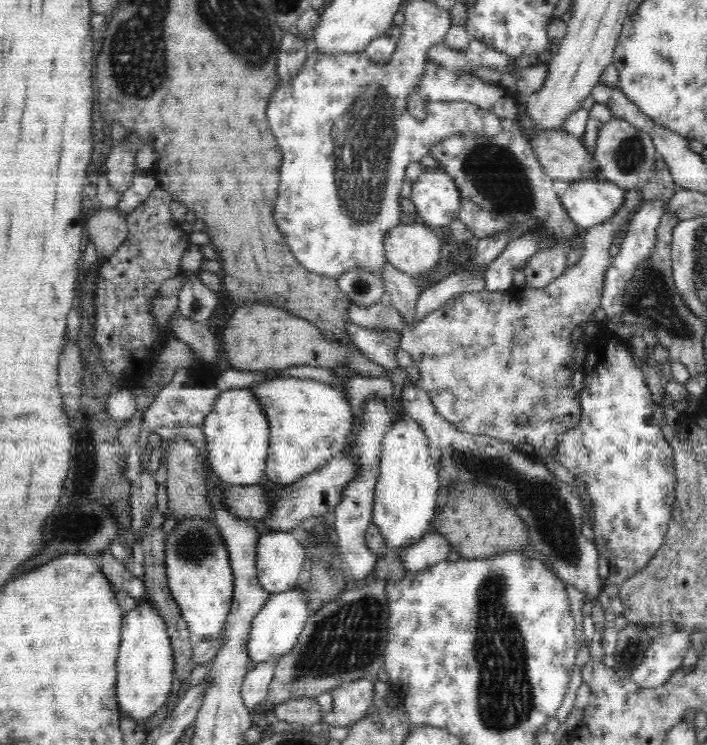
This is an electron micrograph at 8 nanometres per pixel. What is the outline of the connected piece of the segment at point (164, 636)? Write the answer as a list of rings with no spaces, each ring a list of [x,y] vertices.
[[[142,598],[133,610],[124,613],[119,655],[116,664],[116,698],[119,712],[143,724],[168,700],[174,682],[172,639],[166,621],[154,605]]]

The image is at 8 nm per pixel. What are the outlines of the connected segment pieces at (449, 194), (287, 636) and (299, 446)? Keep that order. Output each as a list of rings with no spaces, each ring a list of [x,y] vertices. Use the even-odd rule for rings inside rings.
[[[428,168],[413,182],[411,200],[420,222],[433,229],[448,227],[460,214],[460,191],[440,168]]]
[[[294,586],[284,592],[274,593],[266,600],[266,604],[260,608],[256,618],[252,620],[248,634],[248,655],[250,660],[256,663],[275,660],[277,663],[281,656],[288,654],[298,644],[298,638],[306,622],[311,617],[312,611],[306,601],[306,591]]]
[[[282,376],[250,386],[248,390],[259,399],[270,427],[265,480],[274,480],[280,484],[298,482],[302,476],[326,466],[336,454],[350,449],[355,431],[352,424],[356,417],[347,394],[340,386]]]

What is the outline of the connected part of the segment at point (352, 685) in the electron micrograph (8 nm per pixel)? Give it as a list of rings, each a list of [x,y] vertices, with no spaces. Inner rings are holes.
[[[371,678],[346,682],[332,689],[332,710],[325,721],[332,726],[348,726],[363,718],[374,700],[374,687]]]

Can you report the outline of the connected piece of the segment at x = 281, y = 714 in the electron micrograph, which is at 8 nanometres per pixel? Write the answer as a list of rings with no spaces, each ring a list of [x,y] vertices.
[[[303,697],[274,706],[278,720],[284,720],[293,726],[318,726],[321,716],[320,706],[315,698]]]

